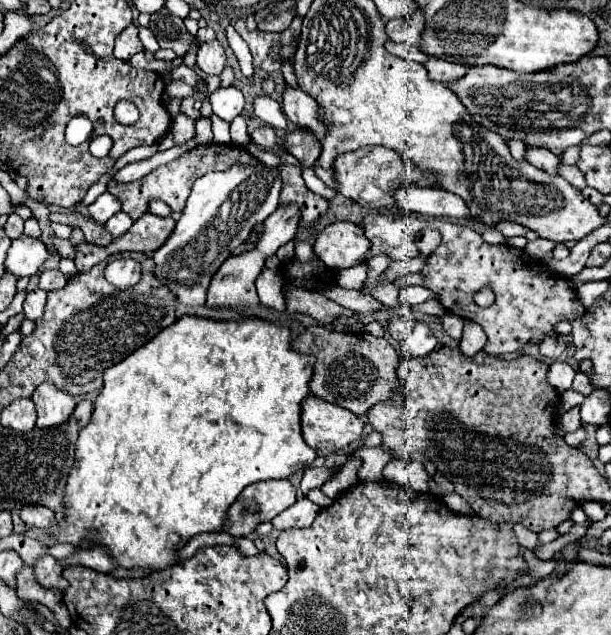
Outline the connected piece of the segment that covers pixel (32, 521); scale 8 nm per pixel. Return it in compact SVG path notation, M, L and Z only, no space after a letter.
M34 505L34 507L24 507L20 511L20 519L30 527L44 527L46 529L54 521L54 513L52 513L52 509L44 507L44 505Z

